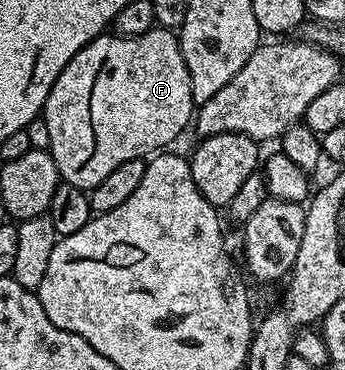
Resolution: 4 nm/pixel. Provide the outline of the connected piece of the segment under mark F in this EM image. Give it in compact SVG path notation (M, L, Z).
M156 28L145 32L141 36L133 36L132 38L121 38L114 32L104 32L99 37L94 38L89 44L85 44L85 48L81 48L81 52L77 52L77 56L73 56L73 60L69 60L69 64L65 64L61 76L57 76L57 80L53 84L53 88L43 105L41 117L49 128L49 144L51 146L49 153L57 164L60 179L73 184L81 191L90 192L94 186L101 184L101 180L105 180L105 176L109 176L109 172L113 172L113 168L125 164L125 160L133 160L134 158L146 159L148 156L170 147L167 145L186 126L188 129L192 125L193 111L196 109L196 106L197 103L195 103L191 95L189 68L185 64L185 56L181 56L181 48L179 47L176 31Z

